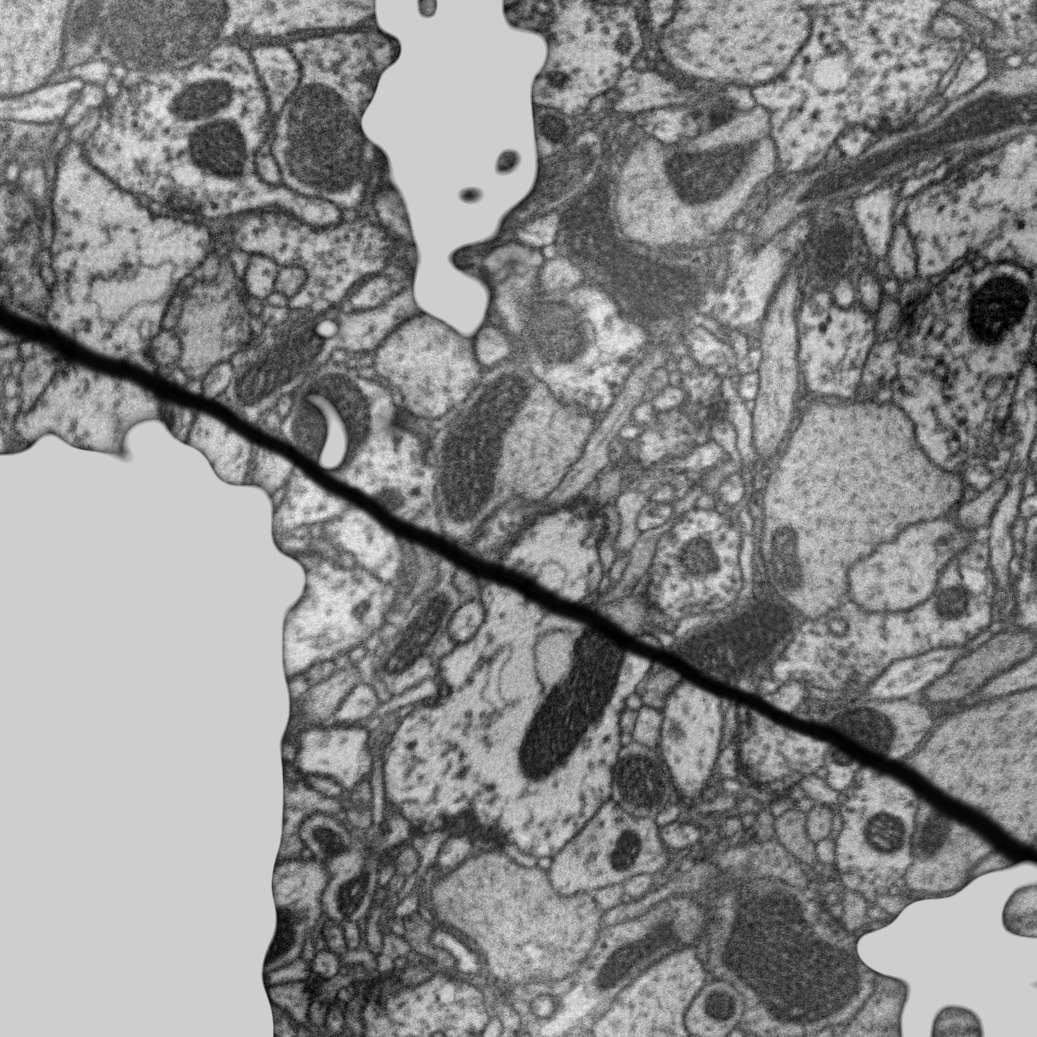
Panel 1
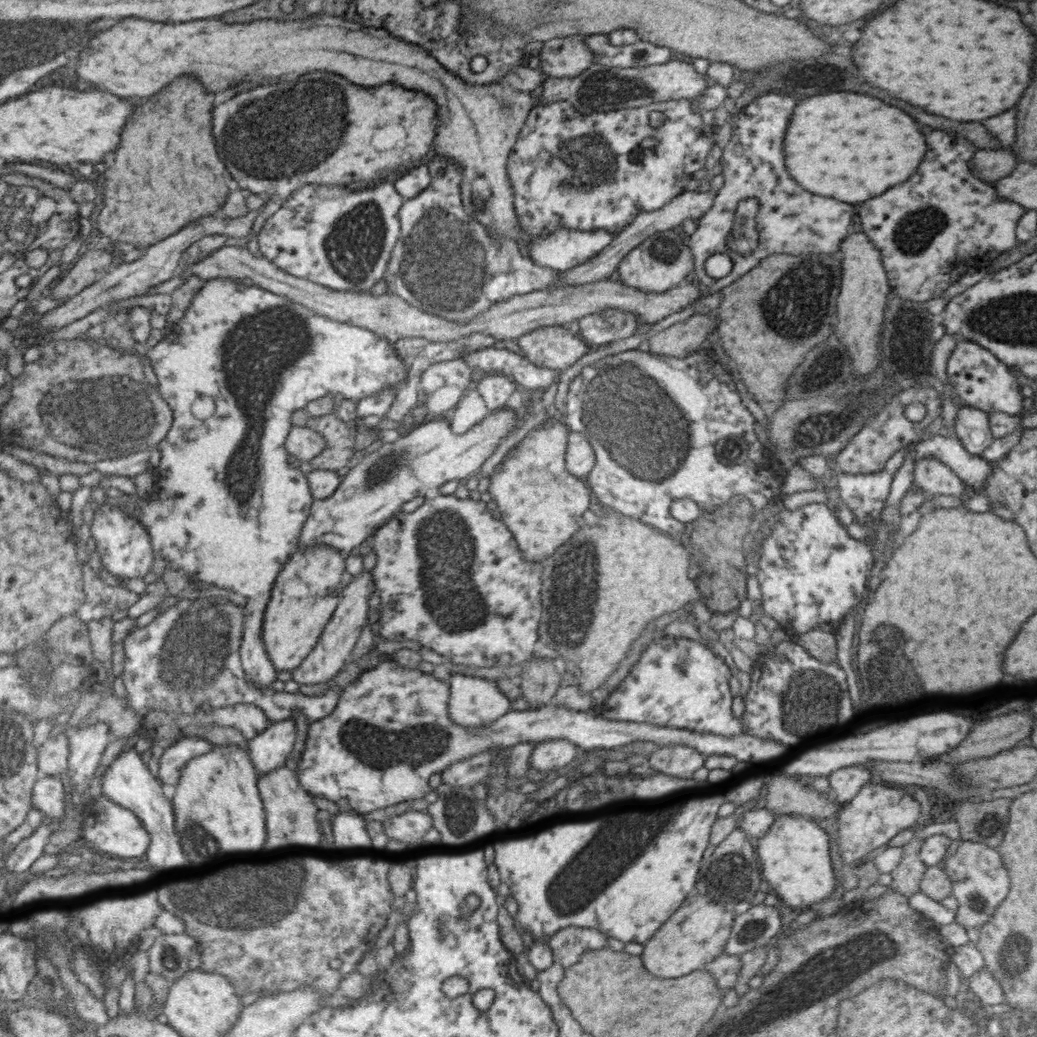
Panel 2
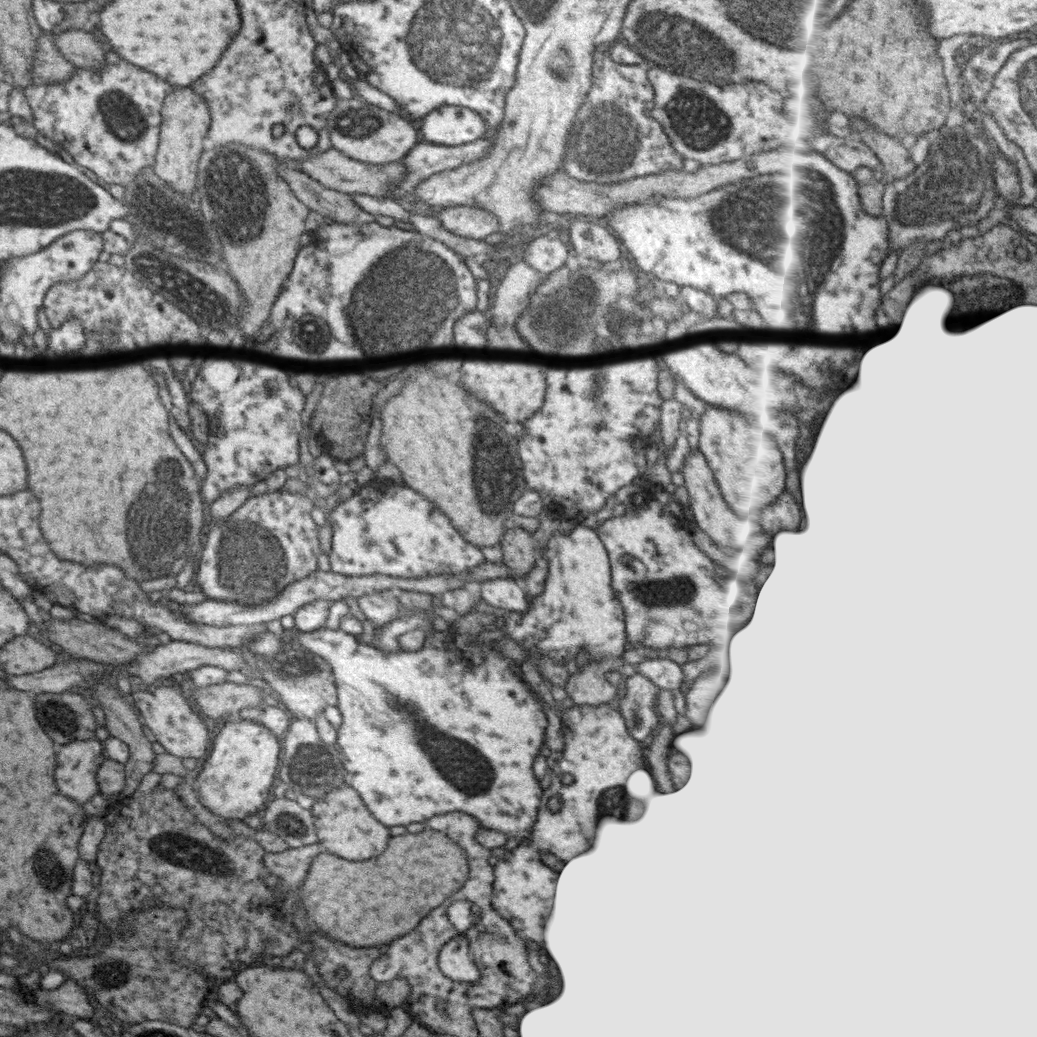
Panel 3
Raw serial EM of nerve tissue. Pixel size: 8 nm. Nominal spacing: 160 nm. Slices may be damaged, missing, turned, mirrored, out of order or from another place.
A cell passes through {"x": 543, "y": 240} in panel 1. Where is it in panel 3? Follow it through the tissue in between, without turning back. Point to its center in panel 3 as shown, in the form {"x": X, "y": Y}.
{"x": 568, "y": 3}

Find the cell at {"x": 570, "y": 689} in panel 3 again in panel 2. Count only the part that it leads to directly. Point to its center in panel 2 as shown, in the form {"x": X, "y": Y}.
{"x": 462, "y": 821}

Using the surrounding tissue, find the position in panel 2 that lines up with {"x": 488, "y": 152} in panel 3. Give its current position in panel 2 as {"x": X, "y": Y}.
{"x": 551, "y": 281}

